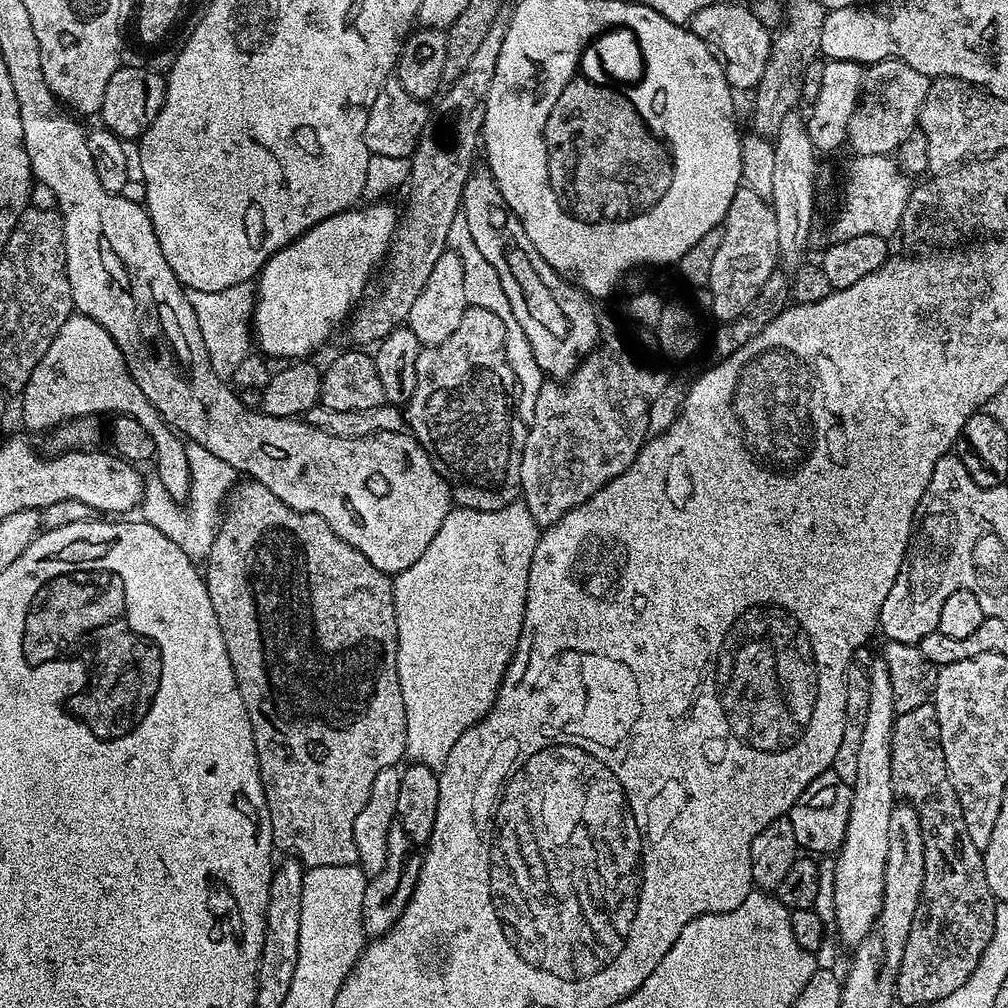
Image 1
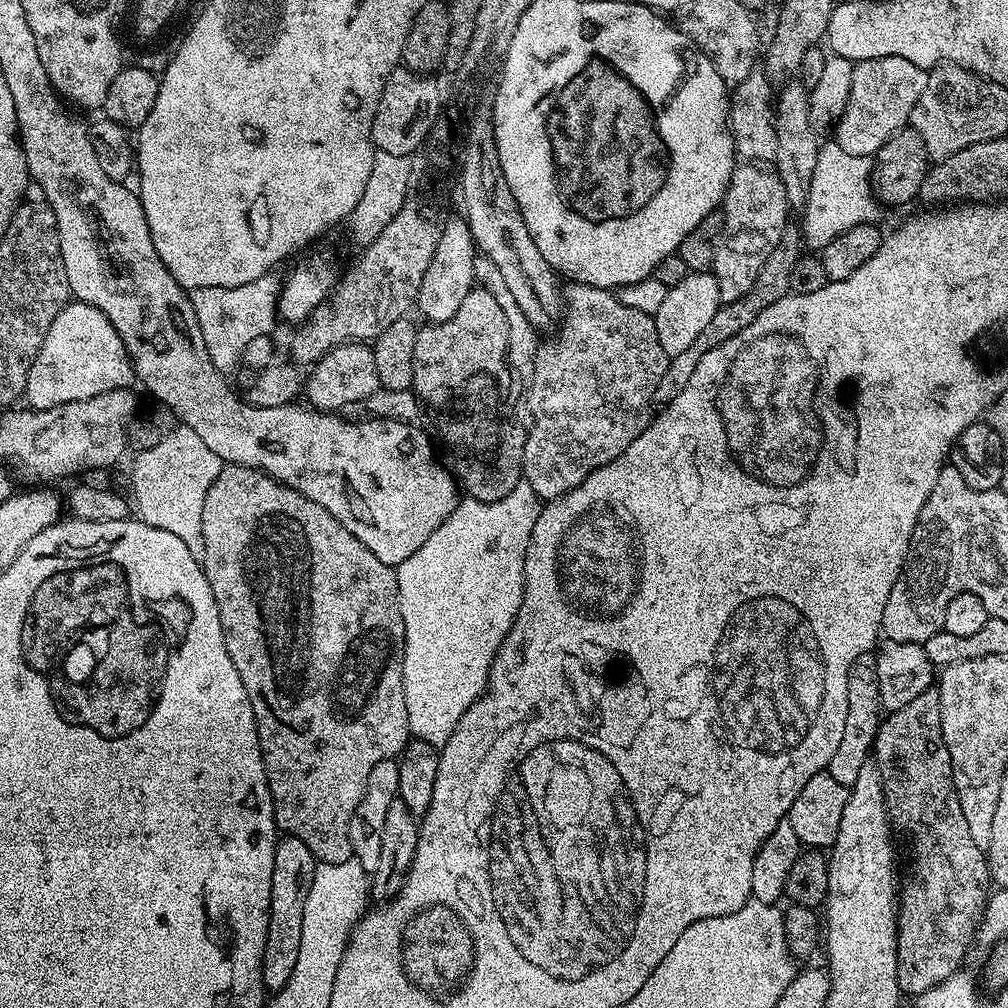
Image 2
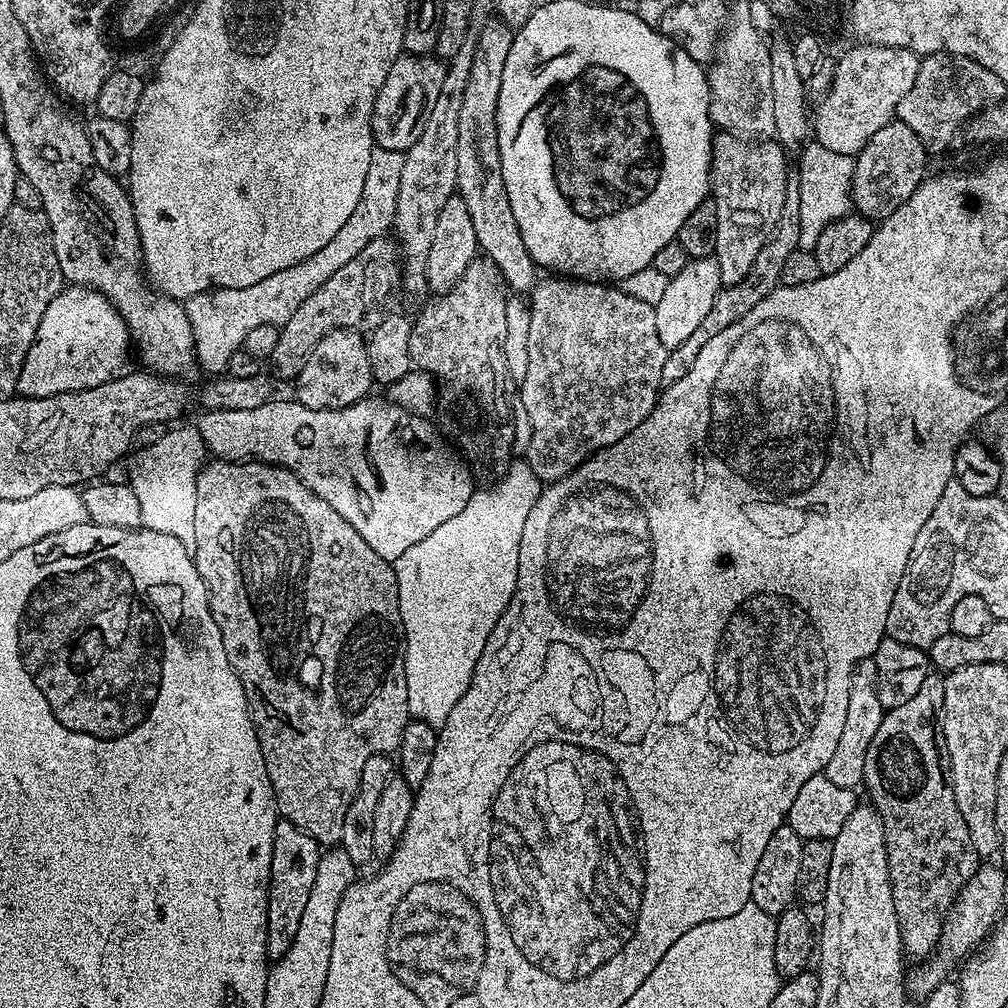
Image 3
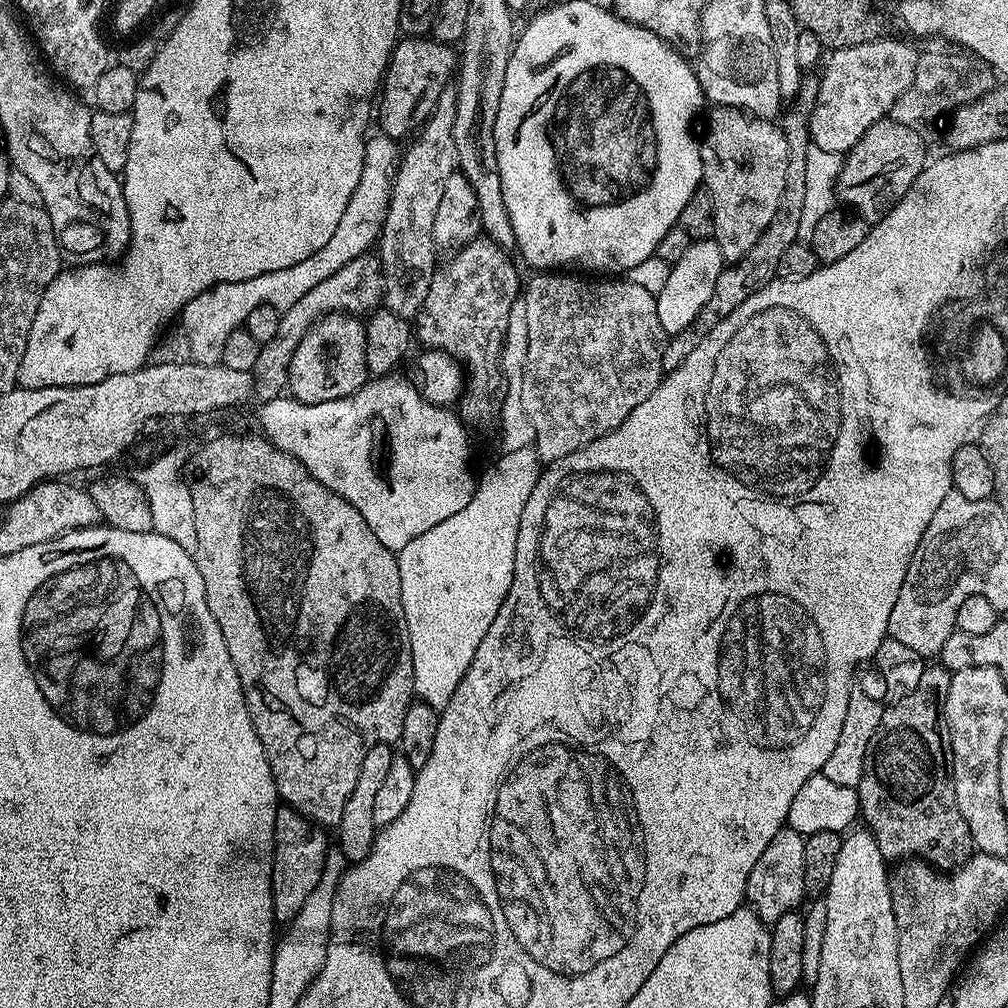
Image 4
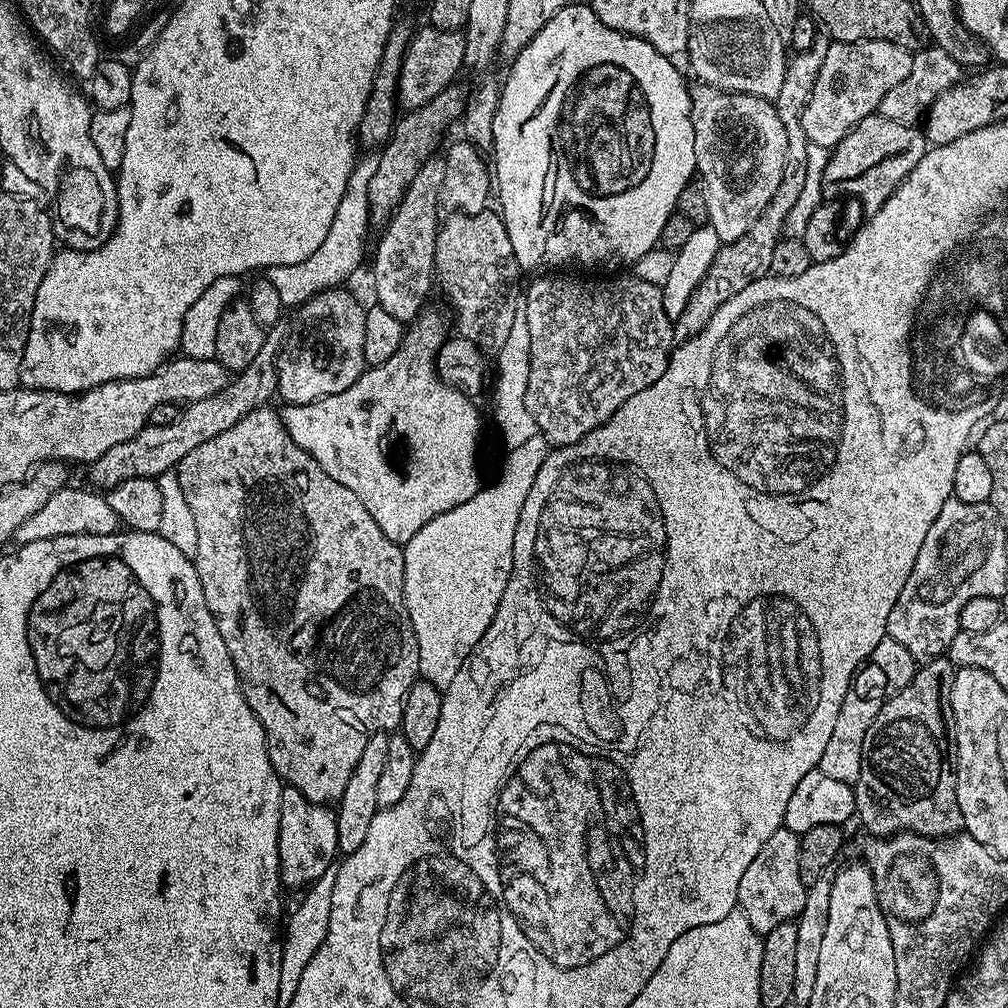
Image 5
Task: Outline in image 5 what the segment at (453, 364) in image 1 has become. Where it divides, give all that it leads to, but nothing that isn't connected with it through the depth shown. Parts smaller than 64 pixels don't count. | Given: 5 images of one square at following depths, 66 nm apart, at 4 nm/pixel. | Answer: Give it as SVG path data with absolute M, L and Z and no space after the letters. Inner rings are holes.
M485 210L473 216L452 214L447 219L436 233L435 279L452 303L456 332L481 349L495 349L506 342L522 300L522 273L514 258L514 246L510 246L510 234L506 234L504 217L499 211Z

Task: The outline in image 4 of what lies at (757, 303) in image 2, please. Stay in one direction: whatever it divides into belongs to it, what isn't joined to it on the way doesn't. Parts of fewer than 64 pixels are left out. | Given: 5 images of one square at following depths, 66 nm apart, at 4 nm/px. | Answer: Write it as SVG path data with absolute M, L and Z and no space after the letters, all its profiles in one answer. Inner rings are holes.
M805 75L800 81L798 94L789 103L792 105L789 108L787 105L783 109L782 127L788 143L786 190L782 194L782 202L778 206L770 226L761 234L758 242L754 242L754 246L744 255L743 260L725 267L723 274L718 278L718 286L714 286L714 294L710 298L710 302L706 302L706 306L702 306L702 314L698 314L695 322L665 343L662 354L662 366L665 373L674 371L676 360L680 360L680 356L684 356L684 352L691 354L694 351L694 346L698 346L698 342L702 342L702 338L706 334L710 334L710 330L714 330L714 326L718 326L730 313L738 310L738 306L742 306L742 302L746 302L746 298L750 298L763 284L773 279L776 276L778 258L782 258L782 253L791 244L797 243L798 221L802 218L802 202L806 202L806 190L808 189L806 186L806 150L810 147L808 123L810 122L810 114L816 105L819 85L819 75Z

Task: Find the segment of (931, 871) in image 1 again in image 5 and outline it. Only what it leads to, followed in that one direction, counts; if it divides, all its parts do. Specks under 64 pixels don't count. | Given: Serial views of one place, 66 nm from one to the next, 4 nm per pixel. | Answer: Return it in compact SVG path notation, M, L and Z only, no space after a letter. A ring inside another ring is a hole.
M948 659L929 660L923 666L917 667L914 678L902 689L893 691L889 700L885 699L878 710L878 718L870 726L864 743L864 757L862 758L862 774L855 784L856 790L856 816L864 823L864 832L877 838L887 838L905 830L916 832L920 836L943 838L959 833L964 827L962 810L958 810L958 794L956 793L956 769L954 767L954 736L950 731L950 716L948 703L950 690L954 686L957 667Z

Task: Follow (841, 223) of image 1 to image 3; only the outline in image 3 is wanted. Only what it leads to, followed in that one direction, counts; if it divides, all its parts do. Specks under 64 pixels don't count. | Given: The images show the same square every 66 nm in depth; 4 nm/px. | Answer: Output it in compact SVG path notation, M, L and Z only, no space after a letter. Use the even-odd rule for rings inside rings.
M810 142L802 150L800 160L800 193L798 194L798 242L802 250L813 251L822 230L853 211L852 179L856 170L855 159L846 154L834 154L826 146Z

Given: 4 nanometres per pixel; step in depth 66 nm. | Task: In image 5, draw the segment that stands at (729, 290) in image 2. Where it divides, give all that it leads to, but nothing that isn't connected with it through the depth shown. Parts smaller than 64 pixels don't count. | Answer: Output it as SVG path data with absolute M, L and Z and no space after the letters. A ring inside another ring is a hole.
M703 82L693 83L690 91L696 176L706 194L708 223L718 230L721 245L733 244L748 233L754 222L758 222L762 210L770 206L778 182L782 182L786 166L786 126L782 126L782 118L778 118L775 103L769 100L741 92L727 92Z

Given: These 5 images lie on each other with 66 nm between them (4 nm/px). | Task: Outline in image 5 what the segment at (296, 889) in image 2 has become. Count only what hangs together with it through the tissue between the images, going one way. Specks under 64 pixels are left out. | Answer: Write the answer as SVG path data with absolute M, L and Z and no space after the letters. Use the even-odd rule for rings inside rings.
M281 787L280 825L278 826L281 885L285 889L307 889L315 884L318 878L322 878L322 874L326 874L328 868L333 867L337 856L338 826L335 811L327 804L310 802L297 788Z

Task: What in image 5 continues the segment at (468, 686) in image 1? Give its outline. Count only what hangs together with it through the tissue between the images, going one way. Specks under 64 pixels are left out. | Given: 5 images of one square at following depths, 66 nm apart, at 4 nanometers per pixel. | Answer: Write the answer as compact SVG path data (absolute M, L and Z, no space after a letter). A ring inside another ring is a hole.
M539 434L527 440L522 446L514 446L507 449L506 455L508 457L505 458L504 465L501 466L500 473L497 474L496 481L493 484L485 483L474 494L474 498L470 498L470 502L462 502L462 506L454 506L454 510L446 510L446 514L438 514L438 518L426 522L426 526L422 526L422 530L418 530L418 534L414 534L414 538L410 538L407 544L403 545L404 605L408 611L410 622L414 626L414 638L418 638L420 676L429 680L436 688L443 690L450 686L450 682L454 682L454 674L458 674L458 670L462 670L462 662L466 662L466 658L474 650L474 646L478 646L482 634L486 634L490 622L494 622L494 614L498 610L498 602L502 602L502 594L506 590L506 582L512 576L514 530L518 530L518 518L522 514L522 506L526 502L526 494L530 494L530 486L534 486L534 478L538 478L538 470L542 470L542 462L546 462L549 451L548 439Z

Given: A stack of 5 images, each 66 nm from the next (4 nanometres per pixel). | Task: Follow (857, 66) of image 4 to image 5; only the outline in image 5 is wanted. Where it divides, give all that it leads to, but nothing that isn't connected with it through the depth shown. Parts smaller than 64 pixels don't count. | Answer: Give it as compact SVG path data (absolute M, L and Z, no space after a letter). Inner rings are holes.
M863 40L853 44L837 44L832 42L826 50L826 58L822 61L822 70L818 70L818 82L814 82L814 90L810 94L810 102L802 110L802 130L806 130L809 144L817 144L829 150L836 147L862 118L873 115L879 109L882 98L886 93L898 86L910 74L913 53L898 46L894 42L885 40Z

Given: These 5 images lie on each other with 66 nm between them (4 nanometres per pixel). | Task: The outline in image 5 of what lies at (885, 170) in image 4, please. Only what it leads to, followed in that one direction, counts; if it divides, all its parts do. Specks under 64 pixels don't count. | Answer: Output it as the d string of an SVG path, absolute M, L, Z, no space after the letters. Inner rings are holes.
M879 114L862 118L862 122L858 122L858 126L854 126L854 130L850 130L850 134L846 134L846 138L842 138L842 142L838 142L836 147L831 149L820 183L821 197L825 201L836 202L841 199L839 196L853 196L865 208L865 213L871 214L882 210L886 198L890 198L890 194L894 194L894 190L898 190L898 186L907 178L910 170L914 170L914 166L918 166L918 162L922 162L929 147L928 141L919 127L893 122L891 118Z

